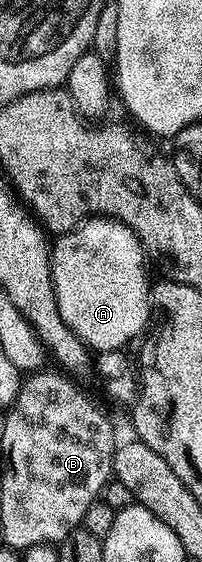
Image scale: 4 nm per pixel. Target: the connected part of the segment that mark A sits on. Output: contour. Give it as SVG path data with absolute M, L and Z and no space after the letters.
M104 216L86 218L81 225L60 235L52 243L49 267L53 273L57 311L67 328L71 328L71 332L75 332L77 339L84 342L90 351L100 352L128 347L128 342L148 327L151 278L145 275L145 262L147 263L147 255L137 239L137 234L131 232L131 228L127 228L122 222Z

